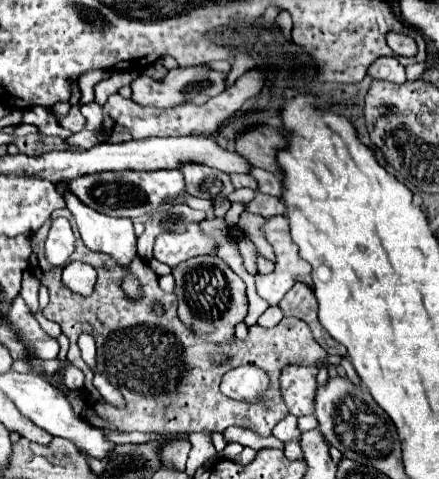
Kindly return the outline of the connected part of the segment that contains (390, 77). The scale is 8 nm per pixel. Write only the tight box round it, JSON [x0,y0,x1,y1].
[368,57,406,83]

